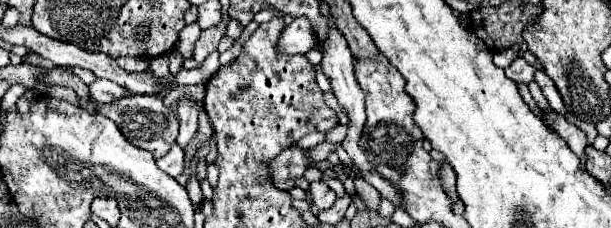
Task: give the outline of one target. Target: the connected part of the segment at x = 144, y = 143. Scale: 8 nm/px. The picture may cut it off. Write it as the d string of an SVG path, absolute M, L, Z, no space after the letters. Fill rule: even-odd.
M130 95L124 99L118 99L114 103L106 103L106 105L98 105L98 111L104 113L108 119L112 119L120 133L136 147L146 149L154 155L154 159L164 157L172 143L176 141L176 133L178 133L178 117L176 113L172 113L170 107L166 107L162 103L162 99L158 95Z

